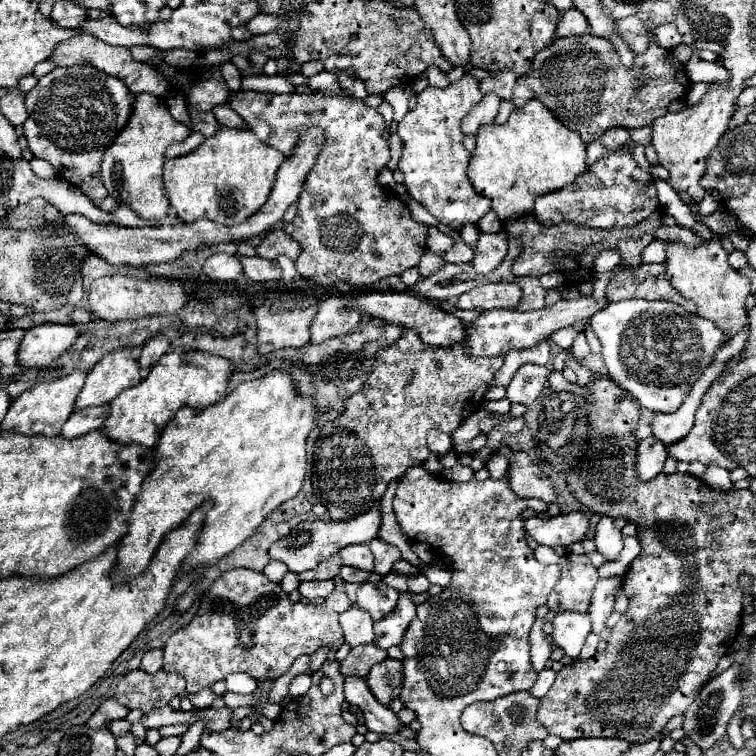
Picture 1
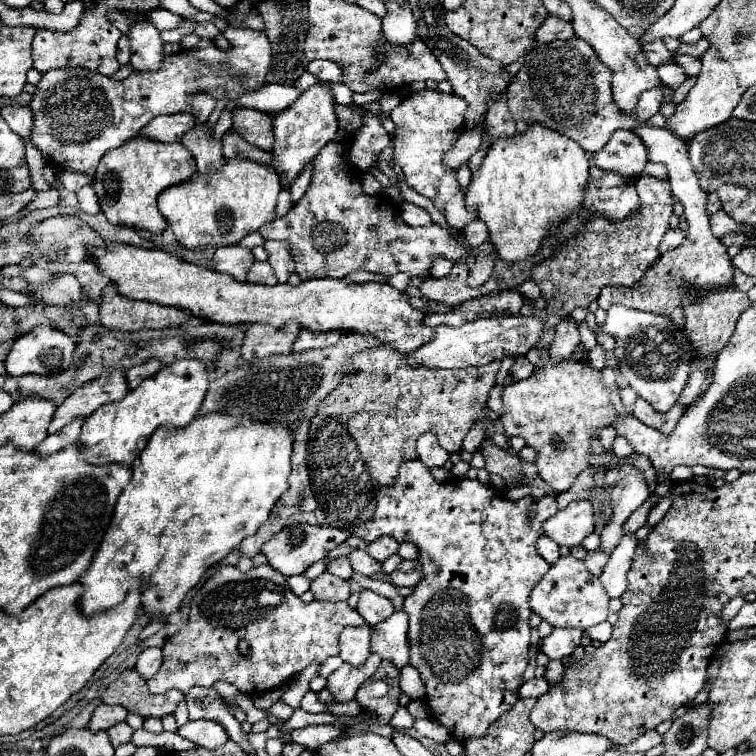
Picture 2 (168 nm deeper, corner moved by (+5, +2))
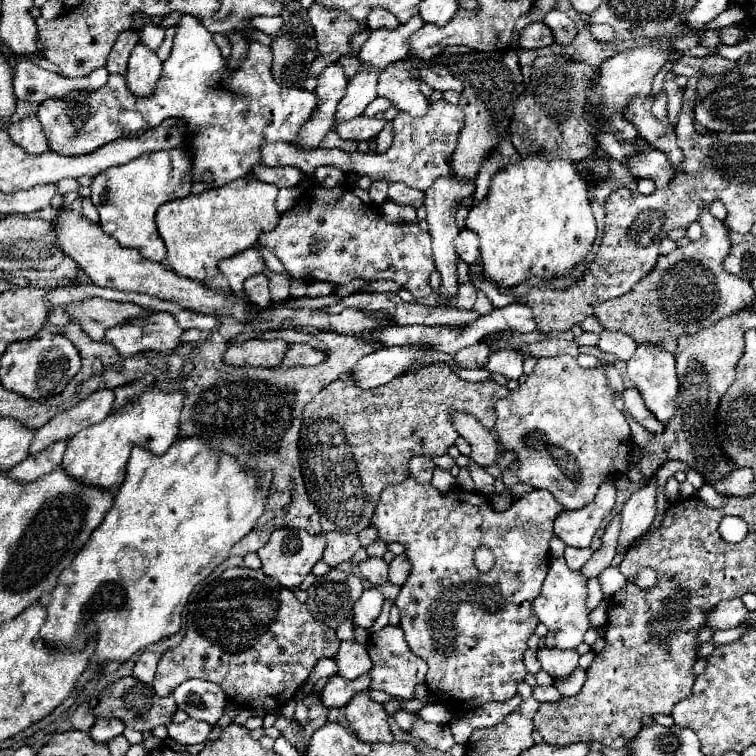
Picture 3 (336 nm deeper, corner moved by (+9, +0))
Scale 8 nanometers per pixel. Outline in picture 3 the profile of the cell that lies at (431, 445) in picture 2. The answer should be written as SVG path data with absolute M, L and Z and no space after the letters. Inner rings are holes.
M412 456L410 460L410 476L418 482L430 482L434 474L434 460L430 456Z

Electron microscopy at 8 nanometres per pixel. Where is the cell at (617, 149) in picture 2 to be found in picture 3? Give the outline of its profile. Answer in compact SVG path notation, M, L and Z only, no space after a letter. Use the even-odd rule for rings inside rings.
M652 146L636 148L630 156L626 156L624 166L634 178L652 178L658 188L666 186L668 180L674 178L674 170L670 168L668 158Z

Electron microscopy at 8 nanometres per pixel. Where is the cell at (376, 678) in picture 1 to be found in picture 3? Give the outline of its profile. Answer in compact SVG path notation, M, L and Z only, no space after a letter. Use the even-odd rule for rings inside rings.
M370 690L358 692L350 700L350 704L344 708L346 720L350 722L350 728L360 740L366 742L392 742L392 732L388 728L388 714L384 710L384 704L378 704L370 698Z

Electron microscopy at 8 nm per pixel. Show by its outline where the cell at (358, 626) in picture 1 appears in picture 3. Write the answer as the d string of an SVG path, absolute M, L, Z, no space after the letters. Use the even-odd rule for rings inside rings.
M356 640L340 642L340 648L338 648L338 654L334 660L338 664L338 674L348 680L358 678L372 668L366 646Z

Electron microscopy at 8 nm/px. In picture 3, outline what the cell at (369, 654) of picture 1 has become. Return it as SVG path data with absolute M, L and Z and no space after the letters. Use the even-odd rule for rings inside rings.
M338 674L328 678L324 690L322 690L322 704L326 708L344 708L356 692L370 688L370 674L362 674L354 680L346 680Z

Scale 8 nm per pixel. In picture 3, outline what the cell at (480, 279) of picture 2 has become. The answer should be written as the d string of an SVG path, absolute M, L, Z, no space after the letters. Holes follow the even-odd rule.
M472 282L460 284L460 290L458 290L454 306L460 308L460 310L472 310L474 302L476 302L476 286Z

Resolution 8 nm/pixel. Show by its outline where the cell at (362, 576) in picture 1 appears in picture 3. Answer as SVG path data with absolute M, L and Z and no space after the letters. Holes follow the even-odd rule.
M326 532L326 550L324 550L324 562L328 566L338 566L340 562L352 560L352 556L360 548L360 540L356 534L340 534L340 532Z

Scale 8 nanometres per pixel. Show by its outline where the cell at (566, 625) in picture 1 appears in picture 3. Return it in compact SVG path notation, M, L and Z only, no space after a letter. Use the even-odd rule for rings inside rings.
M542 646L538 650L538 660L552 678L566 678L578 666L578 658L580 654L576 650L562 650L556 646L554 648Z

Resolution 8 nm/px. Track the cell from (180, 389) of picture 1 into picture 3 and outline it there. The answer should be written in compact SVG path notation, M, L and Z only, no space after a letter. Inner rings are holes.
M156 384L146 388L146 392L142 392L142 396L136 396L132 404L126 404L126 408L112 410L102 422L76 434L68 442L68 450L62 460L64 470L80 482L86 480L88 484L96 484L102 488L120 488L120 484L124 482L130 450L136 444L152 450L154 454L164 454L178 438L184 398L186 392L182 388L170 392L162 392Z

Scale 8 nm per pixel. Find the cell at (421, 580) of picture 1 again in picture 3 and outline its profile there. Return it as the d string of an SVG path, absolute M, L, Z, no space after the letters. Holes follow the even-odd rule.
M400 554L388 566L388 582L402 586L408 580L408 576L410 576L410 562L404 554Z

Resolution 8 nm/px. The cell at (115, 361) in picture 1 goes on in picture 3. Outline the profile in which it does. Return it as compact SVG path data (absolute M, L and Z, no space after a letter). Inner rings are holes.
M100 388L100 390L92 392L86 400L78 402L76 406L64 410L62 414L54 416L50 422L46 422L36 432L32 446L30 446L30 454L36 454L36 452L48 448L56 440L70 440L82 428L104 420L112 412L112 406L114 406L112 388Z

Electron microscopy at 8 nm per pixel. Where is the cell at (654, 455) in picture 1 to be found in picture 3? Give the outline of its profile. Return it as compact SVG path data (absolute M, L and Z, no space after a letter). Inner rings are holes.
M614 514L610 518L610 522L606 524L604 528L604 534L602 534L602 546L600 550L596 550L592 554L592 558L582 566L582 574L586 578L592 578L592 576L598 576L606 566L610 566L614 554L616 554L616 540L618 540L618 532L620 532L620 516Z

